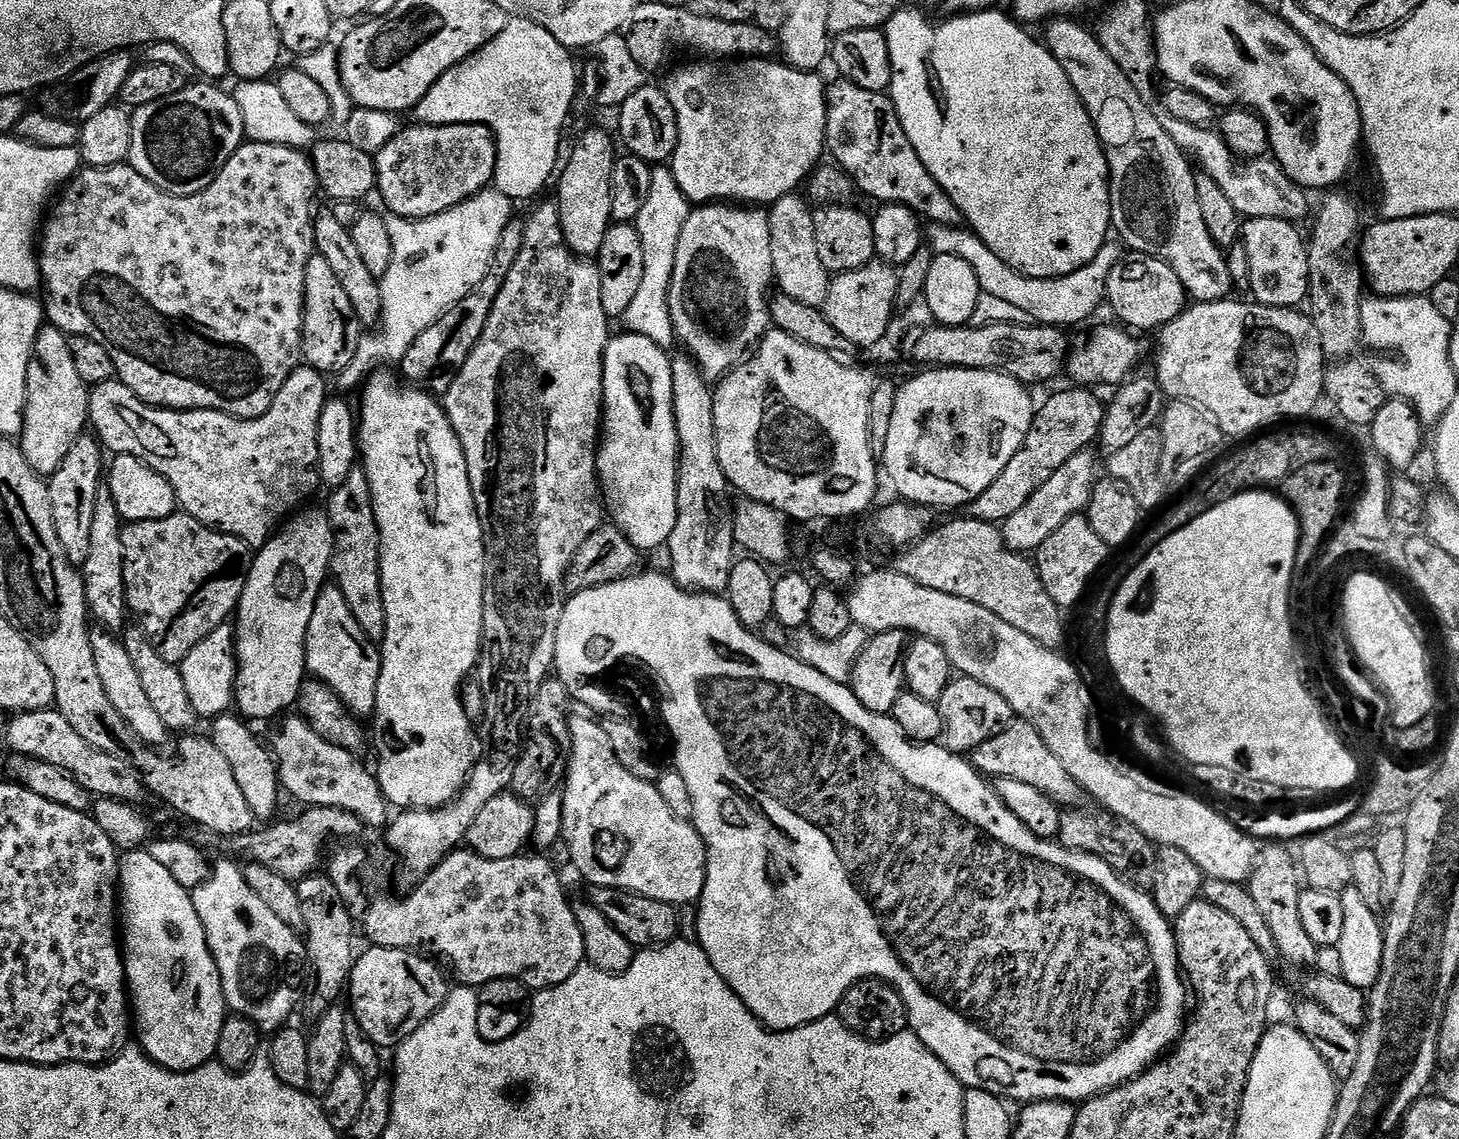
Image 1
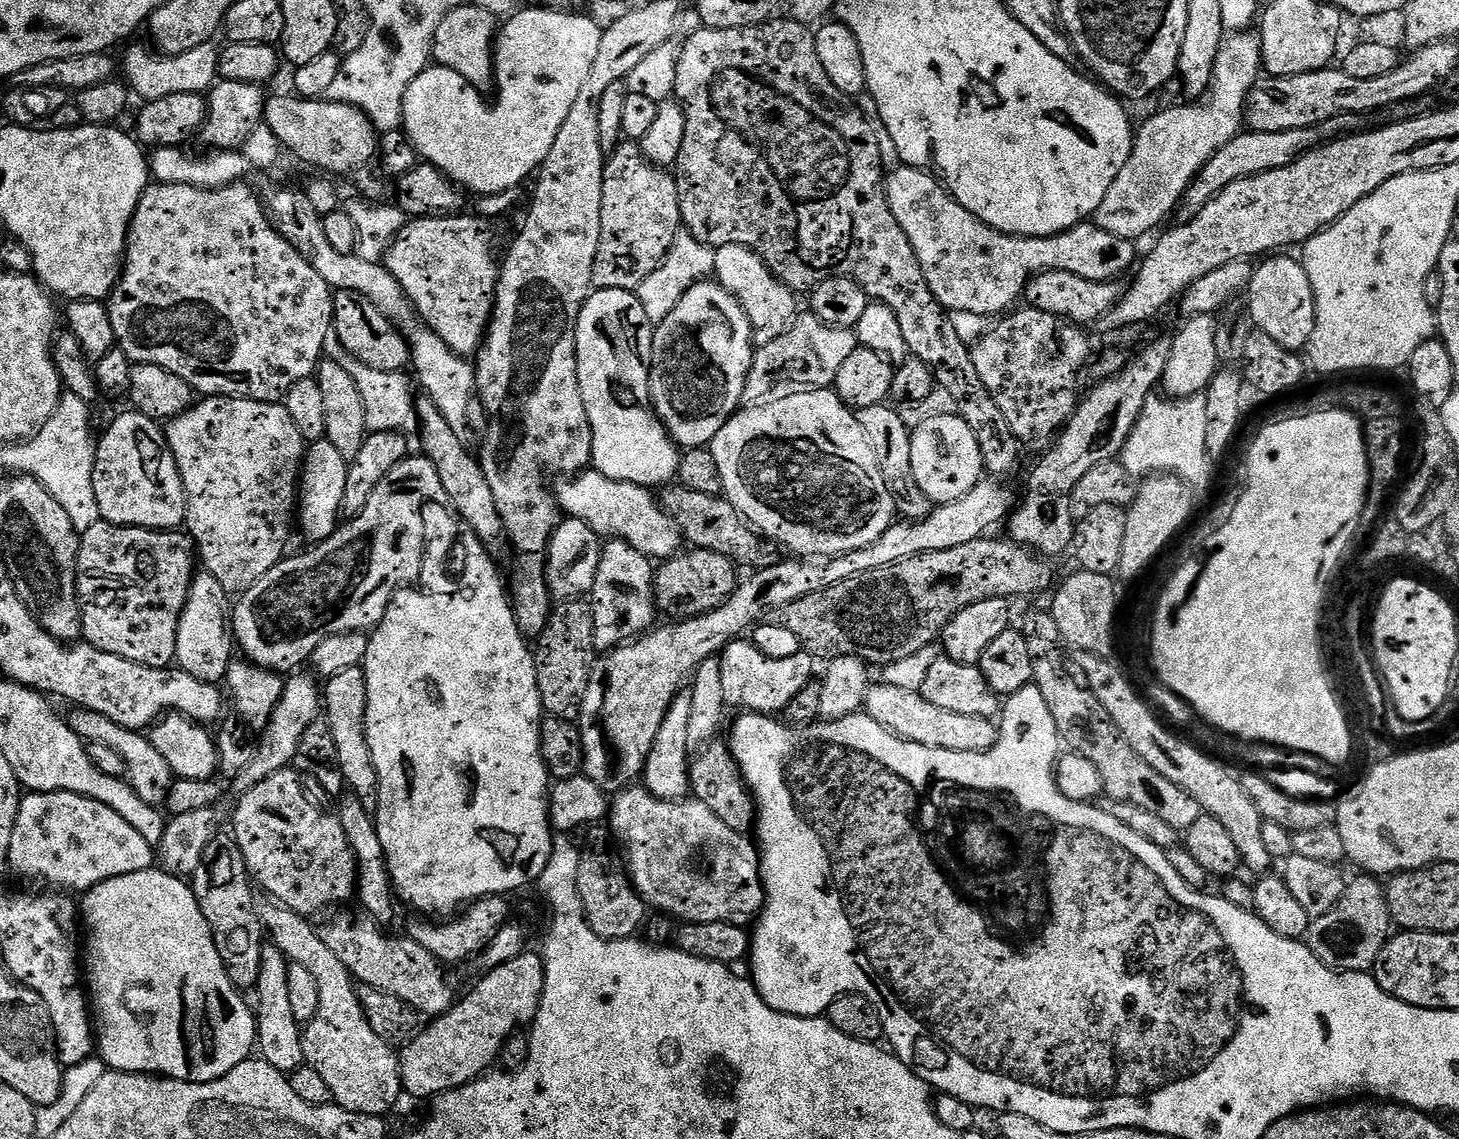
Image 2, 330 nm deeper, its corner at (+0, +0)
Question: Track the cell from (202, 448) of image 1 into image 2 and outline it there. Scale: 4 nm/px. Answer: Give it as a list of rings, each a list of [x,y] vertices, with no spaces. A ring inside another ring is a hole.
[[[210,396],[193,403],[192,407],[187,408],[180,416],[167,421],[164,437],[168,439],[180,476],[184,479],[184,492],[188,496],[186,528],[198,549],[203,567],[214,578],[218,578],[218,582],[222,582],[222,586],[229,594],[243,594],[246,590],[250,590],[250,586],[254,586],[254,582],[258,582],[258,578],[265,576],[279,560],[285,559],[284,547],[288,544],[288,531],[291,528],[293,531],[294,513],[298,508],[298,485],[304,463],[306,441],[302,438],[302,434],[298,434],[298,426],[294,426],[294,418],[290,418],[290,410],[284,407],[283,403],[267,404],[257,400],[240,400],[237,396]]]

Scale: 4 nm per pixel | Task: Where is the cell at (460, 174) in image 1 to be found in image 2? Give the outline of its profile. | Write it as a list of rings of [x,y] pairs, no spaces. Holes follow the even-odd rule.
[[[469,4],[461,8],[451,8],[436,31],[435,63],[439,67],[462,74],[462,78],[466,78],[466,82],[470,82],[470,86],[474,86],[482,94],[488,94],[488,91],[491,93],[496,82],[494,45],[497,35],[498,18],[489,8]]]

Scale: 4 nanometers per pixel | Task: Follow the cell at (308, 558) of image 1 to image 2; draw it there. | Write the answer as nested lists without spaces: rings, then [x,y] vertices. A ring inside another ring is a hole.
[[[328,439],[314,440],[307,445],[304,453],[304,463],[300,473],[298,485],[298,532],[306,539],[312,540],[313,545],[322,543],[336,533],[338,525],[342,520],[342,494],[346,494],[346,478],[348,477],[349,461],[338,454],[337,448],[330,446]]]

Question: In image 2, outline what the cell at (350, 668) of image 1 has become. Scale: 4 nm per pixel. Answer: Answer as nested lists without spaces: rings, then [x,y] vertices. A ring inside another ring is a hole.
[[[363,667],[342,670],[342,674],[327,677],[322,688],[322,708],[330,730],[334,730],[334,746],[338,746],[338,766],[342,766],[345,785],[350,789],[351,795],[356,796],[366,806],[366,810],[376,813],[378,810],[378,774],[374,770],[374,758],[370,754],[370,746],[366,738],[366,674]]]

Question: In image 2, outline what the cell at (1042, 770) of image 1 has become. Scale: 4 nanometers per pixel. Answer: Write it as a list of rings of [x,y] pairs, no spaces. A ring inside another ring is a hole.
[[[883,682],[873,683],[864,700],[863,711],[874,722],[886,726],[904,740],[918,742],[918,746],[930,746],[934,750],[954,750],[962,754],[985,752],[996,745],[998,728],[992,720],[977,718],[974,714],[953,714],[934,706],[920,692],[901,690]]]

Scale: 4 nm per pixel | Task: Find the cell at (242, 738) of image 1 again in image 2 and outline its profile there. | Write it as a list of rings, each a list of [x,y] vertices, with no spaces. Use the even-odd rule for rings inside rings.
[[[201,571],[193,580],[188,601],[182,610],[182,618],[178,622],[176,639],[175,663],[186,670],[186,674],[194,674],[194,678],[215,685],[219,685],[227,677],[228,667],[234,659],[233,607],[230,594],[224,589],[222,582],[218,582],[218,578],[214,578],[208,571]]]

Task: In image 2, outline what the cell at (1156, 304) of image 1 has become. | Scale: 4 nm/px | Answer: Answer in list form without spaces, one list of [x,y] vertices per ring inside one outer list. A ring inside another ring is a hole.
[[[893,167],[887,173],[886,187],[890,210],[894,210],[898,226],[902,226],[906,238],[910,238],[910,246],[914,246],[914,254],[918,254],[922,274],[926,274],[926,282],[934,298],[938,298],[940,305],[949,313],[966,311],[985,318],[996,318],[1007,313],[1017,303],[1015,300],[1019,301],[1023,297],[1024,287],[1039,272],[1066,270],[1070,274],[1078,274],[1078,278],[1094,282],[1115,281],[1120,278],[1116,276],[1123,272],[1131,273],[1138,260],[1137,245],[1133,241],[1118,238],[1102,230],[1095,222],[1085,222],[1074,226],[1069,232],[1059,232],[1053,236],[1011,236],[994,230],[970,214],[970,210],[959,204],[931,171],[923,168]]]

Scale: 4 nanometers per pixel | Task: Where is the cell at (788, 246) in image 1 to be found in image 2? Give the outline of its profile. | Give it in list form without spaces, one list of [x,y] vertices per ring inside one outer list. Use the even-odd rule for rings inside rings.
[[[727,244],[716,249],[715,279],[733,292],[740,305],[748,312],[752,323],[752,335],[757,345],[774,342],[785,330],[792,327],[792,321],[798,315],[796,309],[797,293],[793,292],[774,275],[764,264],[757,252],[743,248],[741,244]]]

